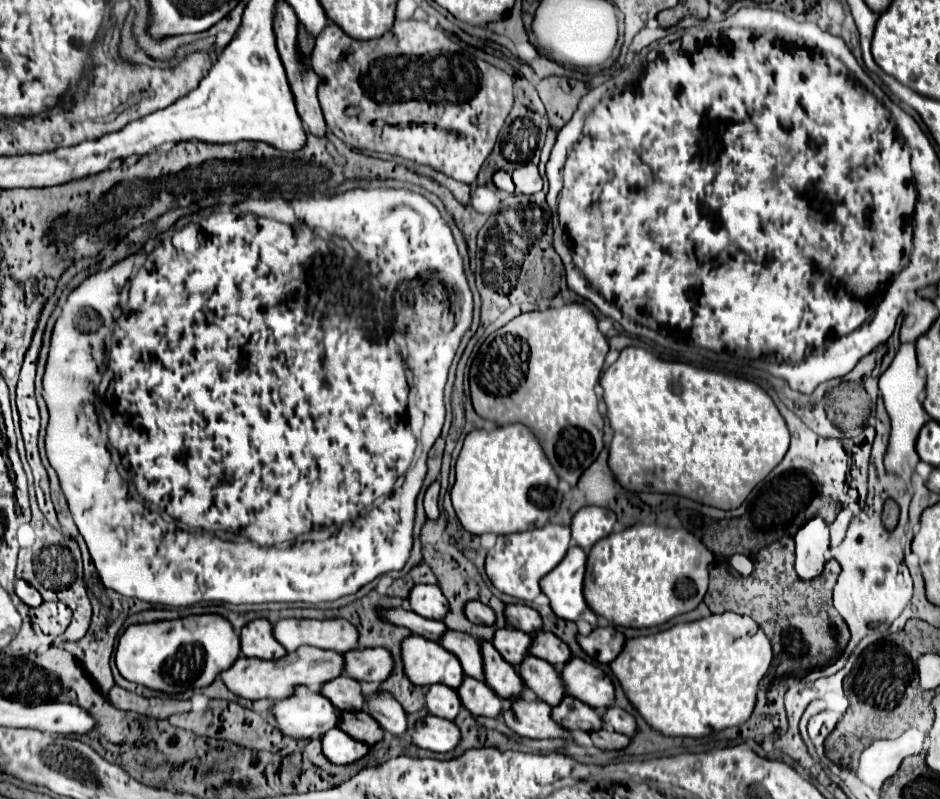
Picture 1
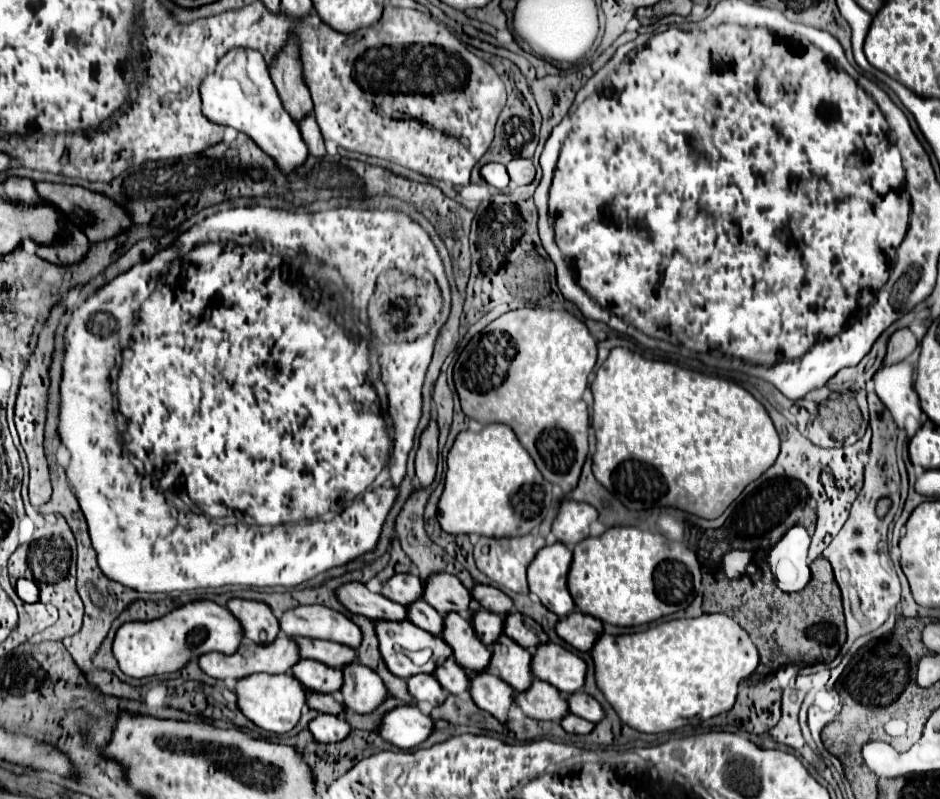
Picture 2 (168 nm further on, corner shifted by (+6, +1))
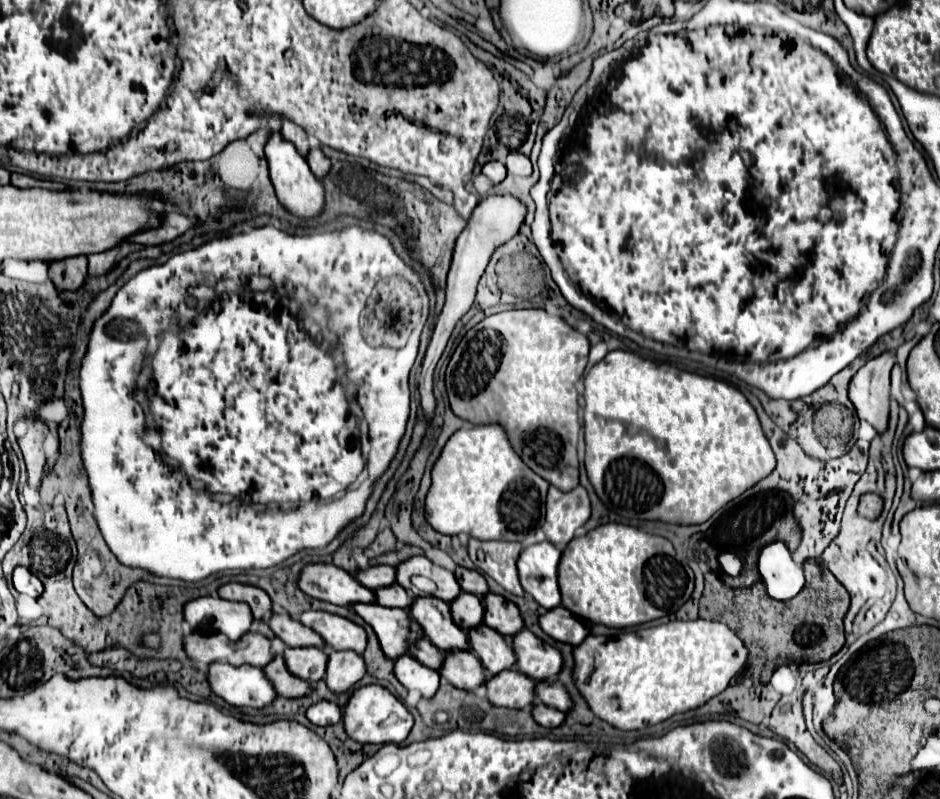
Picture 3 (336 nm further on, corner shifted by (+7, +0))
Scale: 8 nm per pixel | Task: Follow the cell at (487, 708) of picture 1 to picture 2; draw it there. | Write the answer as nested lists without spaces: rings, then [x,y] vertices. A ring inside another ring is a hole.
[[[446,659],[446,663],[442,663],[442,667],[434,671],[434,675],[440,681],[440,685],[454,695],[462,695],[464,691],[468,691],[470,685],[468,673],[464,671],[464,667],[458,667],[454,659]]]

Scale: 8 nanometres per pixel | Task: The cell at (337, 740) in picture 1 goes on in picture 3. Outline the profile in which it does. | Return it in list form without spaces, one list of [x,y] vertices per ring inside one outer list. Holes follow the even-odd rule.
[[[317,702],[307,710],[307,718],[315,726],[331,726],[341,722],[341,708],[333,702]]]

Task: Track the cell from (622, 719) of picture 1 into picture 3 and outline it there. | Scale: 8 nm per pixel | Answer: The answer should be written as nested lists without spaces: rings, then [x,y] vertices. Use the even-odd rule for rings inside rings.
[[[549,680],[549,684],[539,682],[537,684],[537,700],[547,706],[553,706],[561,712],[569,712],[575,706],[567,688],[559,680]]]

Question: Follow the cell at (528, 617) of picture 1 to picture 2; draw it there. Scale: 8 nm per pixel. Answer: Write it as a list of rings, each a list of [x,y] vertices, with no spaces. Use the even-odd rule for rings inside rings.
[[[474,583],[470,595],[488,611],[498,613],[498,615],[506,615],[512,611],[512,599],[508,595],[504,595],[500,589],[492,587],[492,585],[482,585],[482,583]]]

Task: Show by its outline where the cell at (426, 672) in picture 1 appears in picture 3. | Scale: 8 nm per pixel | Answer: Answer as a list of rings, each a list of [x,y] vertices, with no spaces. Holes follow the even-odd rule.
[[[357,604],[353,608],[377,634],[379,644],[387,658],[393,662],[403,656],[403,636],[399,622],[409,622],[413,634],[417,638],[425,638],[423,628],[409,616],[409,612],[401,612],[401,608],[385,608],[379,604]]]

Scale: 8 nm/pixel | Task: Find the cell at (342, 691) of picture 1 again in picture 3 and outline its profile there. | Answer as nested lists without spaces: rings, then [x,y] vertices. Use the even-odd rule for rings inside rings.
[[[285,648],[285,664],[291,674],[307,682],[319,682],[325,678],[327,654],[317,648]]]

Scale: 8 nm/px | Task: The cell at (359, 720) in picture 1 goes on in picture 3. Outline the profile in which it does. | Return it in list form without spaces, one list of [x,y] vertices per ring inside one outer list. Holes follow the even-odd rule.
[[[277,656],[277,660],[273,660],[273,664],[269,664],[269,668],[265,668],[265,674],[269,676],[269,680],[273,680],[273,686],[277,688],[277,694],[283,696],[283,698],[303,698],[303,696],[309,696],[311,694],[311,688],[305,680],[293,676],[283,658]]]

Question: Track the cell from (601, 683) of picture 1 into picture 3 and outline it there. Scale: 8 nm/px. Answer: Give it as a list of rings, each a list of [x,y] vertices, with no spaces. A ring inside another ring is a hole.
[[[529,630],[513,636],[513,650],[517,650],[517,670],[533,680],[551,680],[563,668],[561,652]]]

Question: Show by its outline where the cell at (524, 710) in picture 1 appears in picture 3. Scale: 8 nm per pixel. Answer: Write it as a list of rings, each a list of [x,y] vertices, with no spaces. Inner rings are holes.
[[[453,652],[453,656],[445,656],[445,670],[441,670],[455,688],[473,692],[475,688],[487,682],[481,662],[471,652]]]

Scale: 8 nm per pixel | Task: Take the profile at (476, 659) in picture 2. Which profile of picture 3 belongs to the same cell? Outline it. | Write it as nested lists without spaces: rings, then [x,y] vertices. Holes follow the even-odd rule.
[[[425,598],[425,600],[413,600],[413,612],[411,616],[429,632],[429,640],[443,652],[455,652],[455,650],[471,650],[469,638],[457,624],[453,622],[451,608],[443,600],[437,598]]]

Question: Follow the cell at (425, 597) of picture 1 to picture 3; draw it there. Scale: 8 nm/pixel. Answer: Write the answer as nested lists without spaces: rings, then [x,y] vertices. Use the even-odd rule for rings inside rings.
[[[371,566],[367,570],[359,570],[357,580],[369,588],[369,590],[379,590],[379,588],[389,588],[393,586],[395,580],[395,568],[393,566]]]

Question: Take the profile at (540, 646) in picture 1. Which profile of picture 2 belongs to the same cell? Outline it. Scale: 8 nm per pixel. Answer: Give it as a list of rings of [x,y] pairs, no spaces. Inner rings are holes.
[[[512,611],[504,617],[504,633],[516,641],[518,645],[522,645],[524,649],[534,649],[540,643],[548,641],[546,633],[542,631],[542,627],[538,623],[534,623],[530,617]]]

